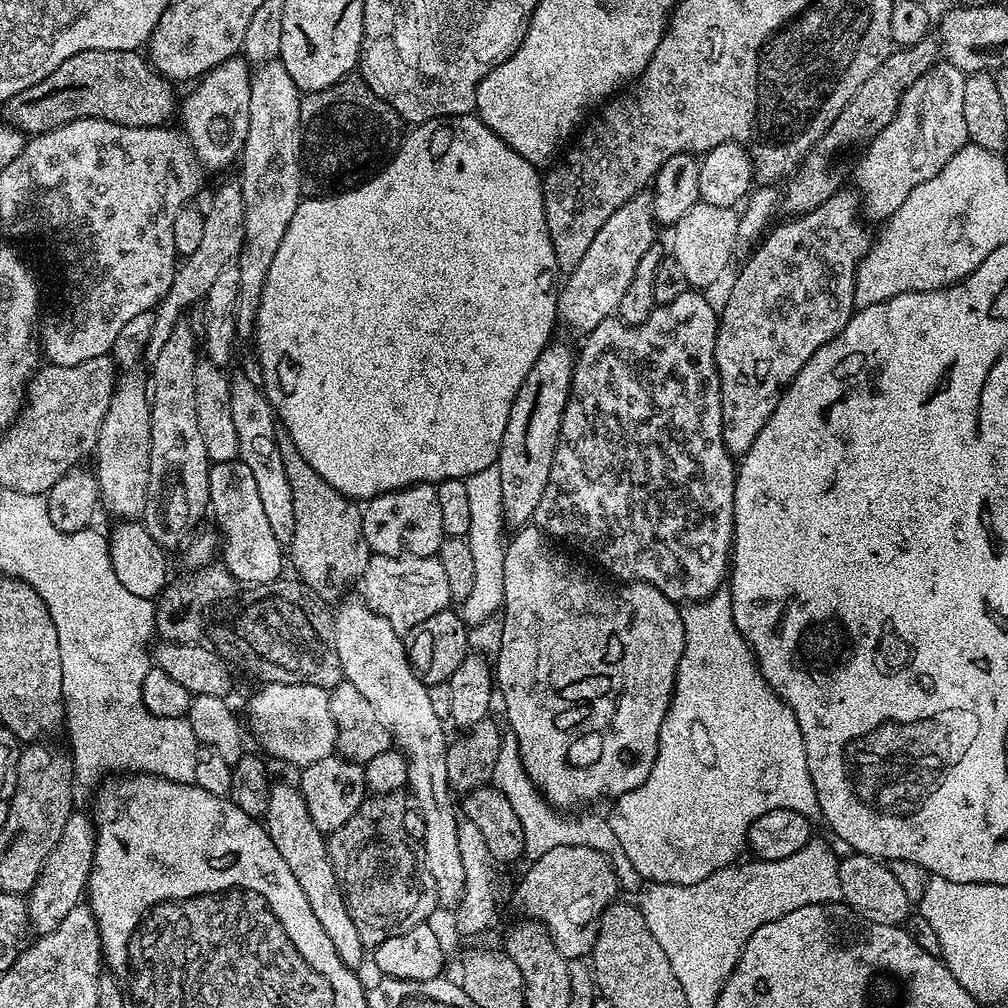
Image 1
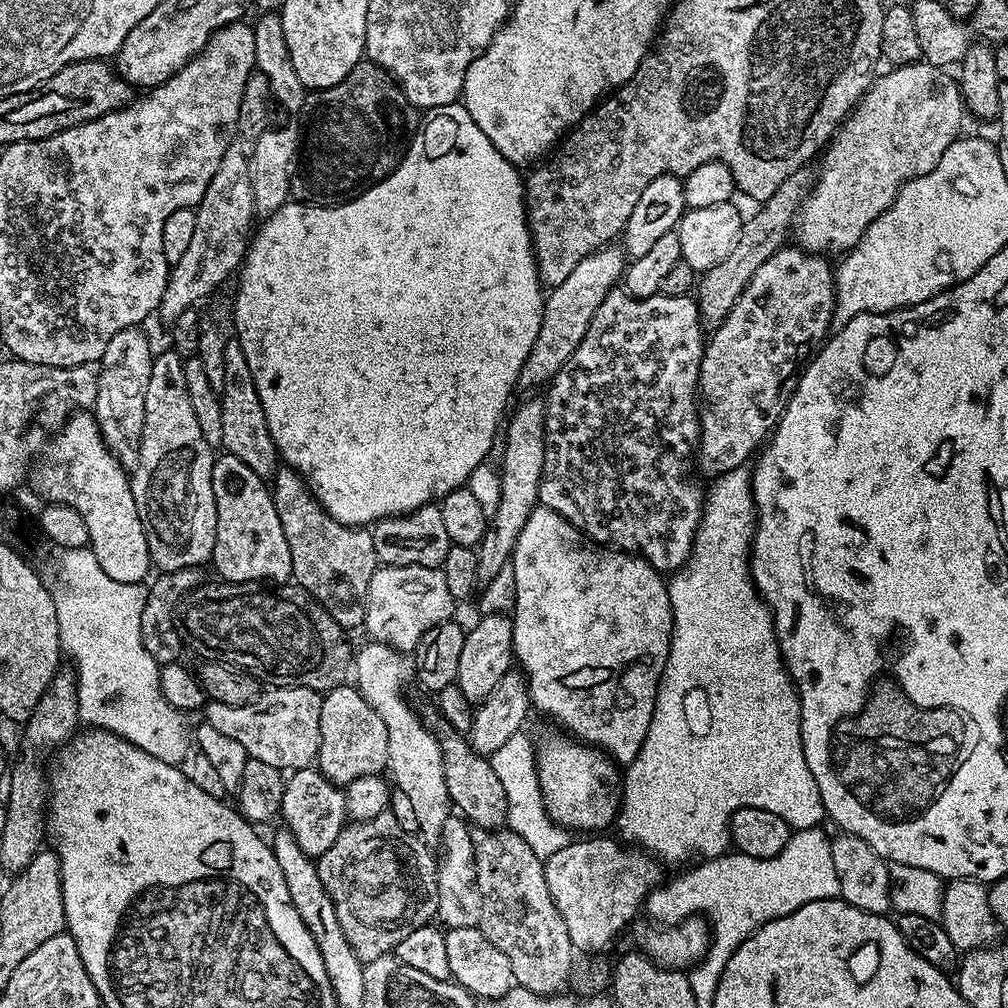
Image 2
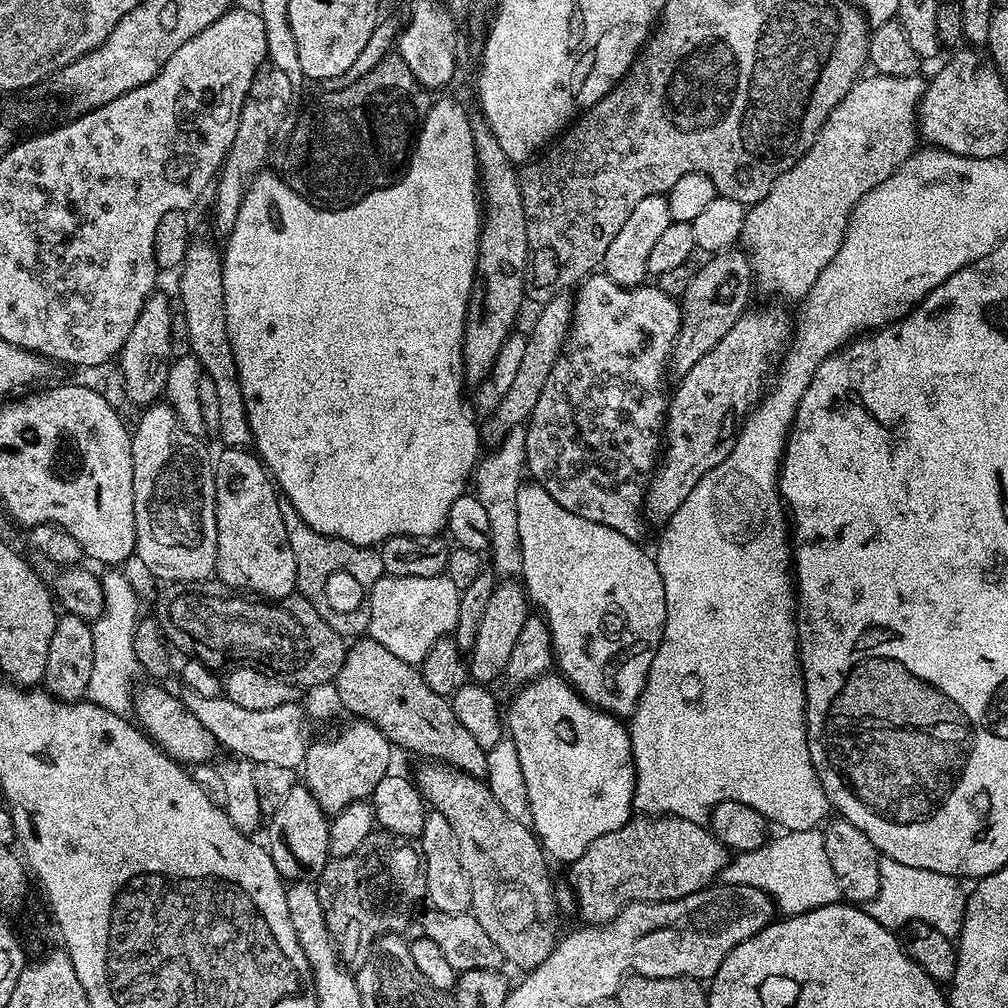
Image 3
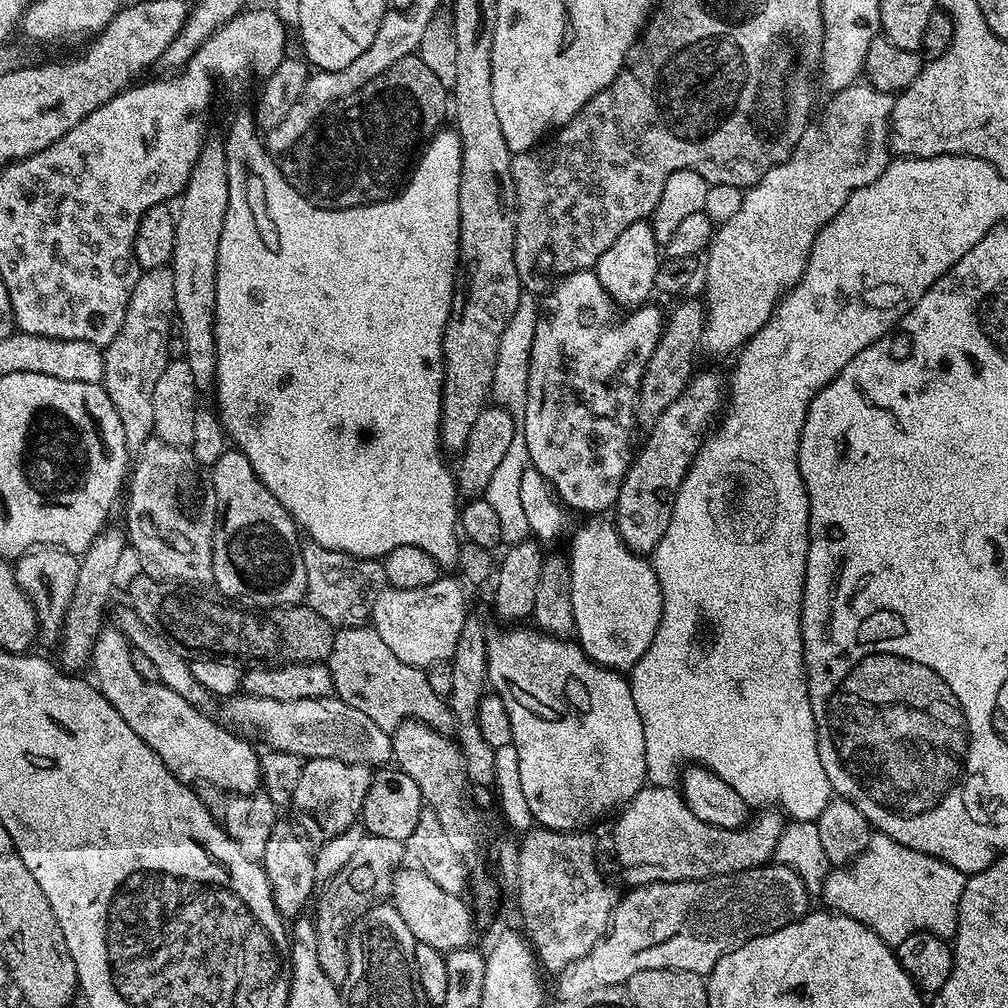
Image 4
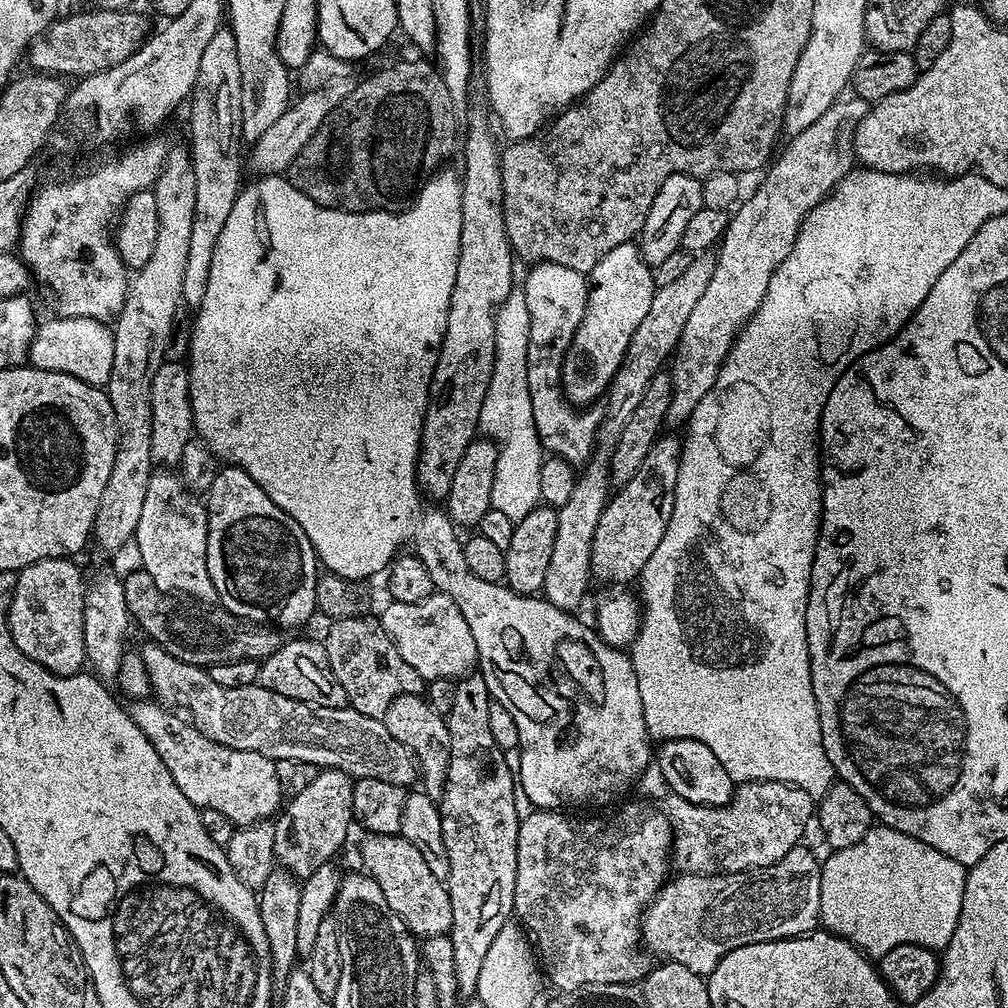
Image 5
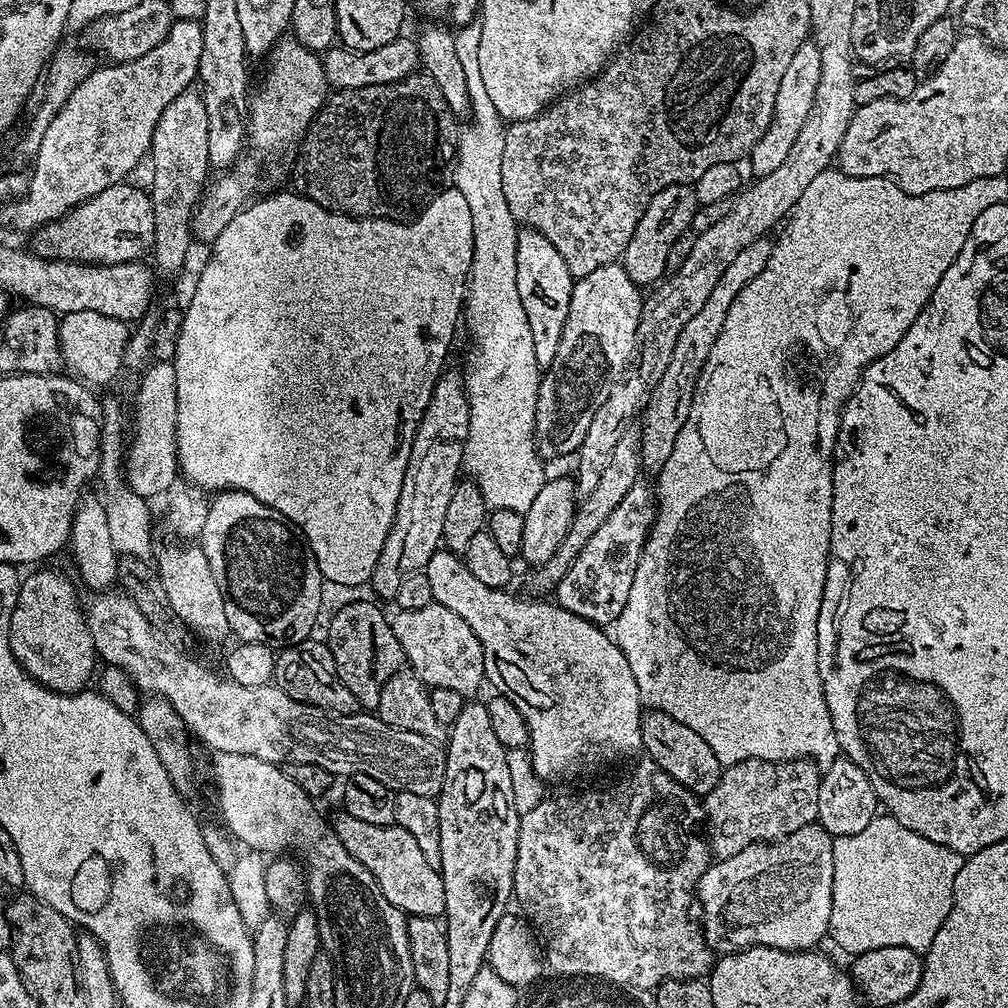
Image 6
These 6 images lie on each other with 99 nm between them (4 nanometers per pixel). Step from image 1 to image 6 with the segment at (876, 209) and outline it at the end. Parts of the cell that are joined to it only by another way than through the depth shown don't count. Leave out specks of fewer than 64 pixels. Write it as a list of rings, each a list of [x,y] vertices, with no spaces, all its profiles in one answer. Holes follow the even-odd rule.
[[[761,238],[750,242],[730,266],[726,266],[722,278],[718,278],[710,298],[702,305],[702,310],[682,326],[682,334],[678,334],[678,342],[674,342],[674,354],[670,358],[670,366],[662,374],[662,382],[654,386],[650,402],[642,413],[642,427],[640,428],[640,462],[645,469],[652,474],[659,473],[664,467],[666,458],[670,458],[670,450],[674,450],[674,442],[678,438],[678,430],[686,424],[686,418],[690,414],[692,399],[696,393],[696,382],[700,379],[700,372],[704,369],[704,363],[708,360],[710,350],[714,342],[718,342],[718,334],[722,330],[722,322],[726,322],[726,314],[734,302],[734,298],[746,287],[766,266],[766,262],[772,253],[773,241]]]

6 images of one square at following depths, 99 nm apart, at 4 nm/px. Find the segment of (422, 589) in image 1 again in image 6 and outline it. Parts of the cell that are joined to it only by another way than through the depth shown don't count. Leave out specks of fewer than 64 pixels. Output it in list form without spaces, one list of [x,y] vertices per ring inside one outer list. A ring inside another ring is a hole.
[[[434,602],[430,606],[422,606],[422,610],[397,611],[395,615],[396,617],[394,615],[391,617],[390,623],[398,638],[400,648],[404,651],[407,667],[415,672],[416,677],[423,684],[428,685],[429,689],[458,690],[458,694],[472,698],[475,697],[472,695],[480,687],[485,687],[482,646],[478,642],[474,630],[470,630],[470,626],[466,626],[466,622],[462,622],[462,618],[458,618],[458,614],[454,614],[454,610],[446,610],[446,606]]]

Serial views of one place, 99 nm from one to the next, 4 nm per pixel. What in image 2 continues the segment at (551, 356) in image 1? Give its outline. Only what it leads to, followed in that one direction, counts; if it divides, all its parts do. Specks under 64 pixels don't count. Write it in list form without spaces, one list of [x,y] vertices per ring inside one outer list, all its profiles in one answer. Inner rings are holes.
[[[537,398],[537,400],[524,400],[516,408],[516,413],[509,415],[506,420],[506,432],[508,428],[508,434],[503,435],[502,444],[504,440],[504,454],[500,460],[500,466],[498,464],[498,473],[500,475],[500,485],[502,486],[502,494],[498,498],[498,510],[488,521],[488,529],[486,534],[482,538],[482,542],[476,548],[476,557],[478,558],[478,585],[483,586],[494,582],[494,577],[498,575],[498,570],[502,570],[502,566],[506,566],[512,559],[512,551],[514,546],[518,542],[518,534],[522,534],[522,526],[526,526],[526,518],[530,518],[530,514],[538,507],[538,501],[540,499],[540,479],[544,476],[544,401]]]

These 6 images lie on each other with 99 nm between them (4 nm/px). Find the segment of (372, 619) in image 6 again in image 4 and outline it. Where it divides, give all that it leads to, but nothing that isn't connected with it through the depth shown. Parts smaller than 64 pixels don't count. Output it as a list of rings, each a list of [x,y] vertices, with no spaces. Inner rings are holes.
[[[375,628],[339,629],[333,635],[326,663],[338,699],[346,702],[346,706],[354,706],[354,710],[362,710],[362,714],[366,714],[366,718],[370,718],[370,722],[375,722],[384,732],[391,734],[399,724],[417,720],[428,724],[435,732],[455,733],[456,719],[452,708],[445,697],[434,694],[427,671],[397,658],[390,651],[390,646],[378,638]]]

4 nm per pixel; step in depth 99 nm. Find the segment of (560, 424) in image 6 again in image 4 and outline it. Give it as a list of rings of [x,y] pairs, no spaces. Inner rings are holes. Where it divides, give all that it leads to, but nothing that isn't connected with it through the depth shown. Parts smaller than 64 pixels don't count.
[[[648,220],[634,222],[634,226],[626,226],[622,234],[610,245],[610,250],[598,258],[594,269],[596,277],[602,282],[606,294],[624,310],[635,310],[647,303],[656,286],[656,275],[661,262],[661,245],[654,238],[654,230]]]

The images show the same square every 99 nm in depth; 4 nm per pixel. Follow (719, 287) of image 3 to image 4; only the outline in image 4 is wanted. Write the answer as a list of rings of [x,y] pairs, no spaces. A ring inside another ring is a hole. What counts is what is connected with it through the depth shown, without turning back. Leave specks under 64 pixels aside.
[[[681,299],[676,309],[666,316],[664,332],[660,336],[658,346],[654,346],[654,354],[650,354],[650,362],[646,362],[642,382],[640,383],[640,393],[636,403],[636,423],[641,429],[647,430],[654,426],[658,418],[662,418],[662,413],[666,411],[666,406],[674,402],[686,390],[686,386],[692,381],[696,364],[696,351],[701,351],[700,339],[704,333],[704,310],[703,299],[696,300]]]

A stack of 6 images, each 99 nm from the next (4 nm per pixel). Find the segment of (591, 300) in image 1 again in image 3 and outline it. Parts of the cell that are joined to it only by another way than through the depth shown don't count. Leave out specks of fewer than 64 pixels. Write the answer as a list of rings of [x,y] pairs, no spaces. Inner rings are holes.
[[[565,294],[555,296],[541,307],[544,309],[537,314],[536,321],[533,322],[532,329],[528,332],[528,341],[525,342],[524,349],[520,352],[516,373],[513,374],[508,389],[501,394],[500,401],[496,404],[496,413],[488,421],[483,421],[482,440],[485,445],[502,443],[504,435],[511,428],[516,428],[519,424],[521,427],[532,415],[534,405],[538,403],[542,389],[546,386],[546,378],[550,378],[550,370],[554,370],[554,362],[558,360],[560,351],[564,349],[568,327],[572,324],[572,302],[573,297]]]

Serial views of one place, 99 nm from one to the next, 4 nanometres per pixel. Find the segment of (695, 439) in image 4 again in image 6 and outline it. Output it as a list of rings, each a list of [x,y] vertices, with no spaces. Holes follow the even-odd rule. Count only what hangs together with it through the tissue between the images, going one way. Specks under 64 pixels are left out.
[[[637,482],[630,494],[626,494],[626,498],[618,502],[610,518],[606,518],[602,527],[591,536],[590,542],[582,546],[582,554],[574,558],[570,570],[556,587],[555,603],[567,612],[586,618],[591,624],[615,625],[618,614],[622,614],[622,606],[626,606],[630,598],[634,570],[640,561],[644,543],[648,540],[648,531],[656,518],[657,503],[653,485],[644,483]]]

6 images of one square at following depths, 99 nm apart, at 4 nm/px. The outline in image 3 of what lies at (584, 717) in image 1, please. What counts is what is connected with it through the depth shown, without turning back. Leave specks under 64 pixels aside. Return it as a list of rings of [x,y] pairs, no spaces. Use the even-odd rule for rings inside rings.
[[[521,483],[518,494],[518,538],[522,542],[522,566],[520,576],[524,591],[528,593],[528,599],[533,605],[538,607],[539,615],[543,616],[549,630],[552,632],[552,654],[555,667],[559,675],[563,676],[585,700],[594,708],[599,708],[605,712],[611,712],[617,718],[631,717],[636,710],[636,703],[644,695],[646,678],[650,674],[650,666],[654,662],[654,654],[658,654],[658,646],[664,637],[664,627],[666,626],[666,590],[662,582],[662,574],[658,574],[653,553],[648,552],[637,541],[626,538],[626,534],[618,534],[610,526],[602,526],[598,522],[590,522],[590,518],[582,518],[554,502],[550,494],[538,483]]]

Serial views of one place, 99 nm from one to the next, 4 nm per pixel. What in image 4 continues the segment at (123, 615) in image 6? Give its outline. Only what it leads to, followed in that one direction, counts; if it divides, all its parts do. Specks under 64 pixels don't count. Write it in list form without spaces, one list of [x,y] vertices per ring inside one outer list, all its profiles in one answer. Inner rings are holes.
[[[237,694],[227,697],[223,704],[223,719],[233,729],[244,734],[257,732],[268,743],[265,745],[269,749],[298,754],[309,760],[334,758],[351,764],[367,764],[373,770],[393,763],[391,735],[380,729],[375,722],[370,722],[362,710],[346,706],[346,702],[335,695],[317,700],[278,702],[270,698]]]

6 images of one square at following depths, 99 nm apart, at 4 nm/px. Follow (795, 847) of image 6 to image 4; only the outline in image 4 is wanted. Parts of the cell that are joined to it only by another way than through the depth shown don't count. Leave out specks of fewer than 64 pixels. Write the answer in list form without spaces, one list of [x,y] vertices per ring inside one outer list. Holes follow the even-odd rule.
[[[769,862],[758,868],[747,868],[732,876],[711,876],[709,880],[683,880],[682,882],[662,882],[661,884],[641,884],[633,887],[612,910],[612,919],[603,938],[592,947],[584,962],[572,963],[574,972],[566,980],[558,980],[558,990],[564,1000],[587,997],[588,993],[612,984],[627,985],[628,980],[638,970],[686,970],[702,977],[714,970],[718,958],[738,950],[746,942],[790,922],[800,920],[810,911],[807,886],[795,869],[779,862]]]

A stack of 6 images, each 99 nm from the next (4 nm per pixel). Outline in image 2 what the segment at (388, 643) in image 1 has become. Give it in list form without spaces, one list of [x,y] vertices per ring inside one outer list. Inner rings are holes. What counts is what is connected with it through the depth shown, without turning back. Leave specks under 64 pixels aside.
[[[368,642],[364,649],[354,656],[354,684],[362,698],[386,722],[388,735],[387,775],[395,787],[410,798],[418,818],[419,835],[425,844],[436,846],[440,843],[442,826],[453,807],[444,781],[444,755],[435,732],[424,723],[421,713],[415,712],[404,697],[404,664],[401,653],[389,644]]]

